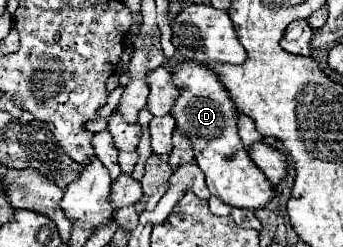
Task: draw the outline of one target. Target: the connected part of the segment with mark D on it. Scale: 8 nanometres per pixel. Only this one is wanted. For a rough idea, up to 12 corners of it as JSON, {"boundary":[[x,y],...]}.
{"boundary":[[180,58],[170,114],[210,194],[264,208],[274,188],[242,146],[220,76]]}

